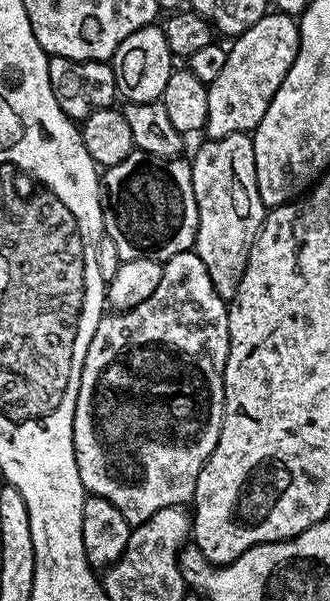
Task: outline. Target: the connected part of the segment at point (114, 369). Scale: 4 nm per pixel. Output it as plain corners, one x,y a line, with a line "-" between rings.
193,249
165,260
160,285
146,301
127,311
103,314
84,369
74,414
74,452
80,481
87,492
112,501
137,525
160,509
182,507
194,498
196,477
212,457
224,417
224,369
230,352
230,312
227,300
212,289
212,277

